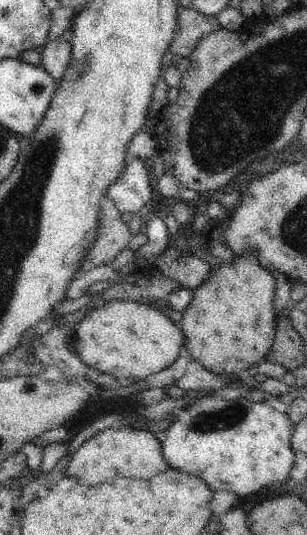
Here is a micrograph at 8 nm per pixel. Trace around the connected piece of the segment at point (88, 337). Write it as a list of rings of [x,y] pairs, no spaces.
[[[112,300],[93,309],[73,331],[73,351],[93,372],[144,378],[170,367],[185,341],[183,331],[148,304]]]

